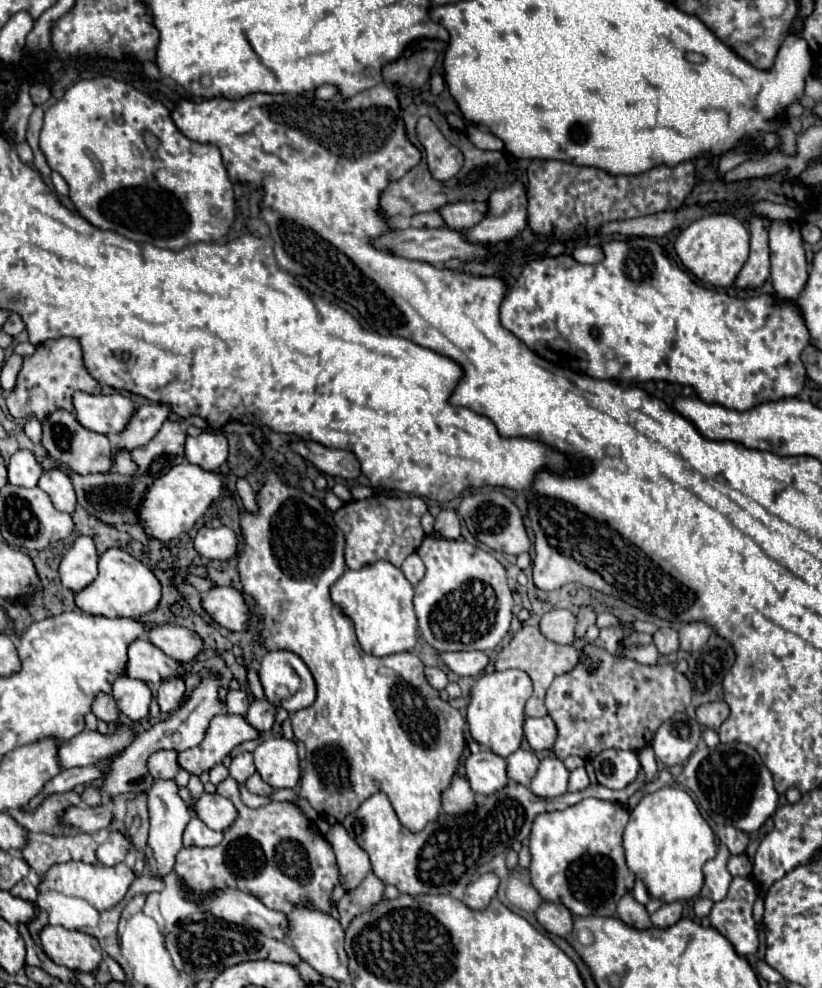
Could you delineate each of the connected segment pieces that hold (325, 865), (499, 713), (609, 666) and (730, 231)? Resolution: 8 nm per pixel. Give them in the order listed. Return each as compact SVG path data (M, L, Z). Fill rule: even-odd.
M229 776L217 784L217 794L229 798L237 808L235 822L223 830L223 842L213 848L181 848L175 874L189 894L209 894L223 886L243 890L267 908L289 912L293 904L305 902L329 912L331 890L339 884L339 870L333 848L317 826L307 820L293 802L267 802L261 808L247 808L239 798L239 784Z
M505 670L483 674L471 688L467 704L467 724L471 738L489 748L491 752L507 758L523 742L523 720L525 720L525 698L533 692L529 676L521 670Z
M587 642L581 648L577 666L557 676L545 698L547 714L557 726L553 752L565 760L575 754L593 760L601 750L641 750L645 748L661 722L691 704L691 682L671 664L645 666L629 658L615 658L607 650Z
M709 214L695 220L679 234L675 252L683 266L701 282L715 288L729 288L749 258L749 232L741 220L729 214Z

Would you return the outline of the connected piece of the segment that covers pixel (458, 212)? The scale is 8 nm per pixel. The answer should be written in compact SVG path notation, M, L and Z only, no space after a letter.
M451 202L439 208L441 218L451 230L463 230L475 226L485 216L487 204L483 202Z

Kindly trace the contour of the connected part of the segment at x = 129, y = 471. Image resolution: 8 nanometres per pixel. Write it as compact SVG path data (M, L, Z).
M127 450L117 452L117 456L115 456L115 470L119 474L125 474L125 476L133 476L137 472L137 464L131 460Z

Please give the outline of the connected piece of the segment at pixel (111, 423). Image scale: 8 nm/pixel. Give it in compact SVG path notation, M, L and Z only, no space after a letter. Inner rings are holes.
M75 392L73 408L79 424L87 430L115 436L125 428L125 422L129 422L129 414L133 414L135 404L131 402L128 394L120 392L109 396Z

